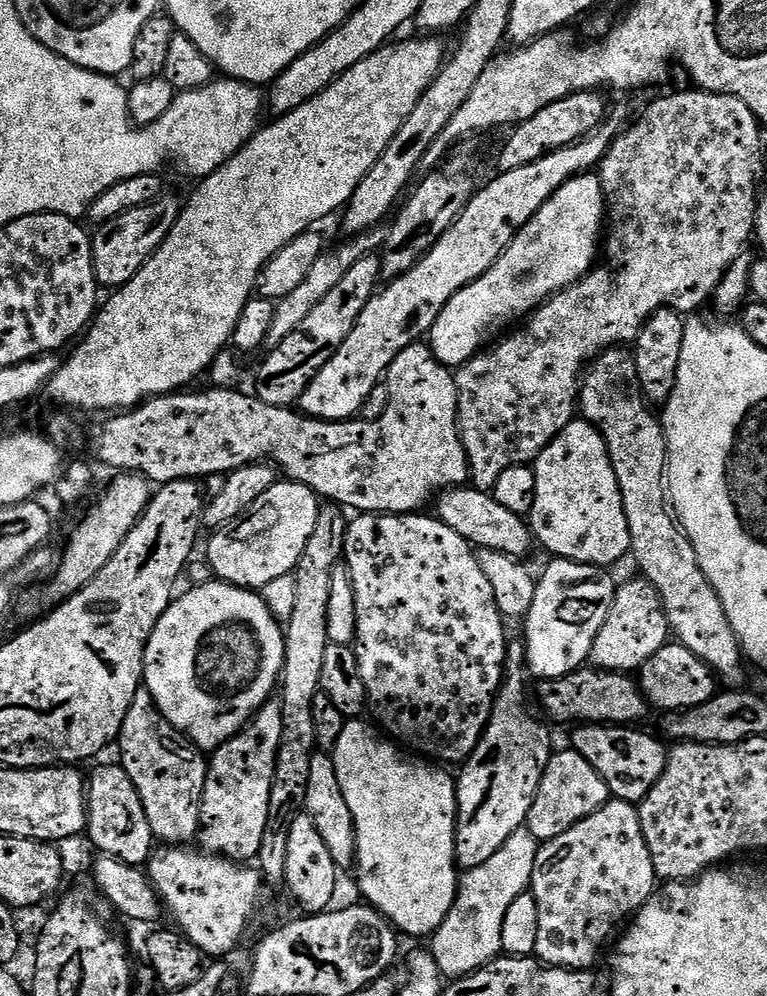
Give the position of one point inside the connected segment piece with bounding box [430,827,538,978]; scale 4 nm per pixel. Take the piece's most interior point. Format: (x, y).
(470, 937)

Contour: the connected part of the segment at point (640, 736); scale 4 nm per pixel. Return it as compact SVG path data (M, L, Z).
M585 724L573 731L576 733L572 736L571 747L578 754L582 754L582 758L586 758L586 762L590 762L590 766L594 766L594 770L598 770L602 782L606 782L609 793L615 799L639 802L646 798L646 794L650 794L652 787L662 778L668 766L670 752L667 747L664 749L665 741L663 739L660 739L661 741L655 740L648 732L632 731L636 730L629 730L624 726L609 726L607 724Z

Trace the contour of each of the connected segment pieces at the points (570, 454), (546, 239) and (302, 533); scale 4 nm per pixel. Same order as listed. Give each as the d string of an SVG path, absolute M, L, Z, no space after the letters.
M577 418L552 439L538 459L534 461L536 470L536 497L530 513L532 535L553 557L573 560L579 564L612 566L632 550L630 526L626 522L624 499L620 493L620 483L608 453L604 436L583 418Z
M599 175L571 176L540 207L538 214L518 229L510 246L497 258L494 266L446 302L426 337L438 362L453 370L459 368L501 334L507 333L515 320L523 321L549 296L555 296L589 275L593 271L596 251L602 248L600 227L603 224L605 227L606 201Z
M277 482L274 486L270 486L270 490L266 490L266 494L262 494L262 498L255 500L247 513L239 517L232 540L224 540L223 531L220 530L211 533L212 541L208 544L208 564L216 575L213 577L217 581L233 584L239 588L263 590L267 584L274 582L274 578L289 575L302 558L302 550L306 550L306 542L310 542L310 534L314 534L321 507L321 501L316 493L304 484Z

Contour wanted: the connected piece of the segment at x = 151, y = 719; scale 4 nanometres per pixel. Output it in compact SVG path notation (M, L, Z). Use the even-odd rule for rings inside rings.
M143 686L134 694L126 722L122 722L119 748L119 763L126 774L130 774L130 782L134 782L142 798L153 837L164 846L191 845L200 835L200 803L206 786L208 760L201 749L165 718Z

